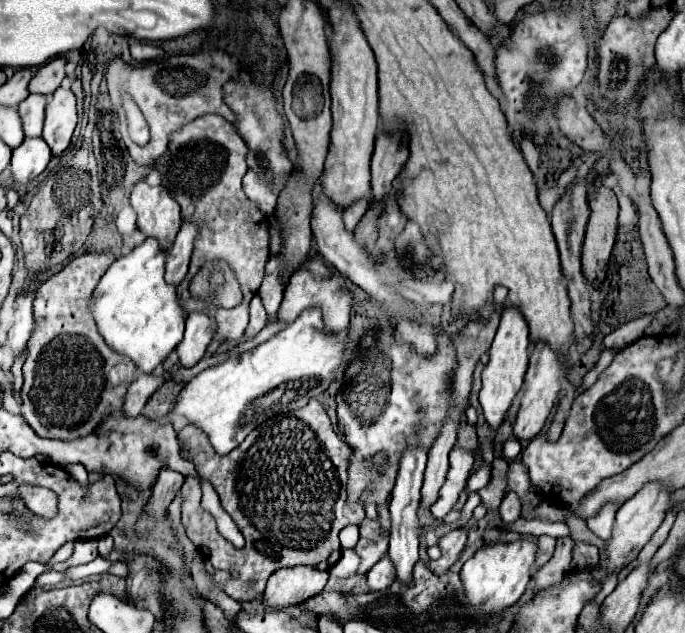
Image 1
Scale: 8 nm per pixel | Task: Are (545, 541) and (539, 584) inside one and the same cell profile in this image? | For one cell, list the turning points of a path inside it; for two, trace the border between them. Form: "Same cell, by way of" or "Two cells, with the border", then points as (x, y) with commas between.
Two cells, with the border (534, 570), (542, 568), (542, 566), (544, 566), (544, 564), (546, 564), (546, 562), (548, 562), (550, 558), (552, 558), (555, 550), (556, 540)

